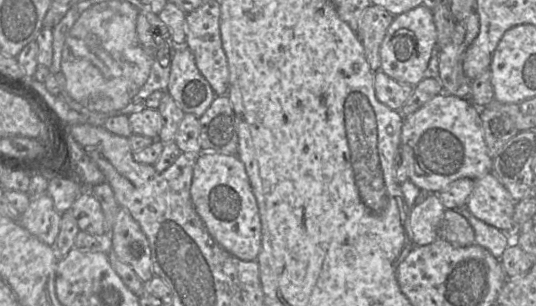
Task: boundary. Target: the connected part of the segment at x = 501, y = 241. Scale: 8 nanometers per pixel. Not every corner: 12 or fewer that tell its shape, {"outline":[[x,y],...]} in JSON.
{"outline":[[465,206],[457,211],[471,225],[475,244],[500,259],[509,235],[476,218]]}

